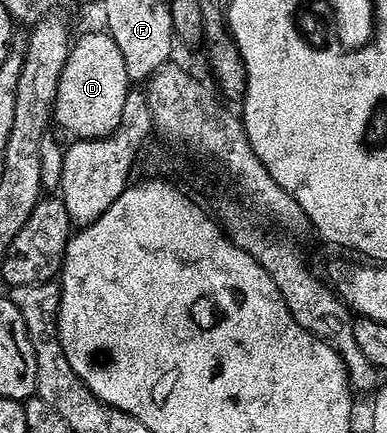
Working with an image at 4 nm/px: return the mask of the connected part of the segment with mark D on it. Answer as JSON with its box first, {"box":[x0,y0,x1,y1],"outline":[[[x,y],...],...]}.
{"box":[52,30,130,139],"outline":[[[105,30],[85,32],[74,39],[62,67],[52,117],[76,139],[106,138],[119,127],[130,87],[125,60],[114,38]]]}

